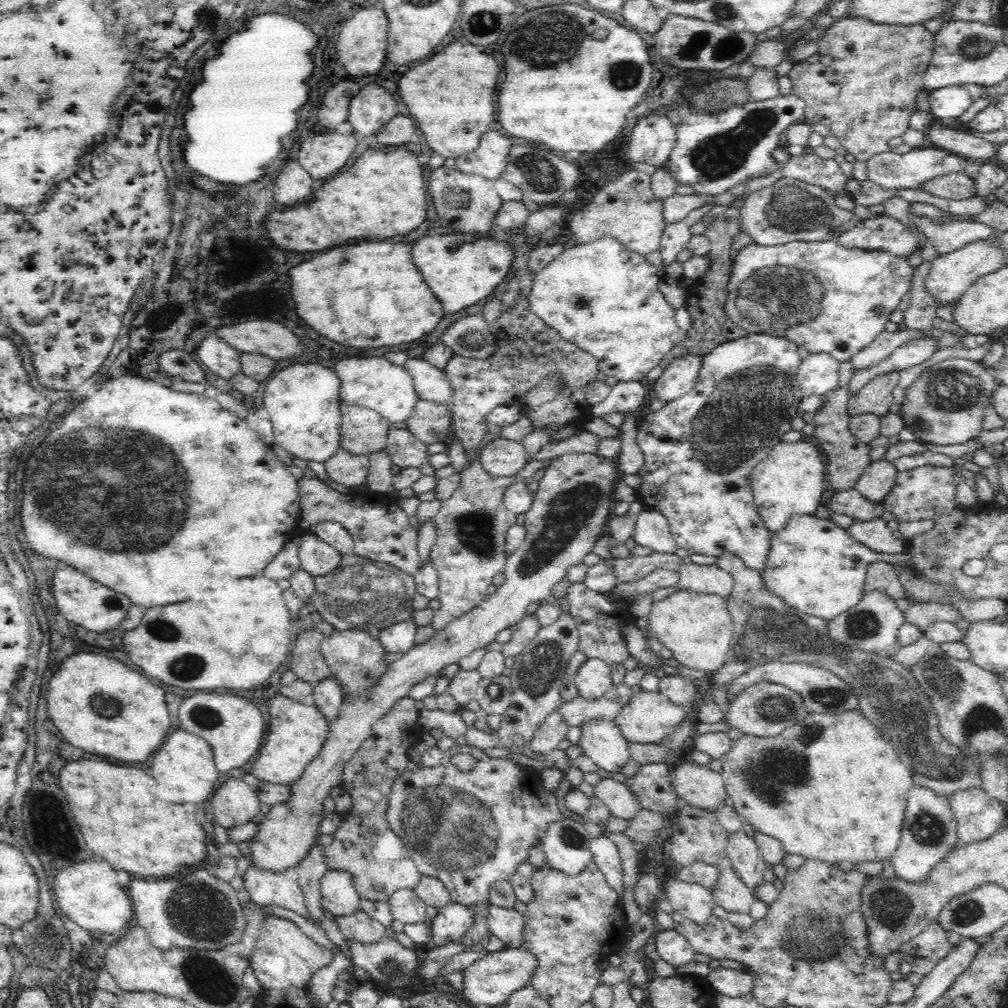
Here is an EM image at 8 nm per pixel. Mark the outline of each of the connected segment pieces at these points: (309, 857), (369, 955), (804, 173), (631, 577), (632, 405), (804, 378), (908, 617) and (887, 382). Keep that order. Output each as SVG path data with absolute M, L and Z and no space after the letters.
M314 844L310 852L297 864L296 872L299 876L299 885L303 890L305 903L310 919L316 925L324 920L324 909L321 905L320 881L330 868L324 860L324 847Z
M388 936L372 944L361 944L350 941L350 951L352 952L352 966L363 968L370 977L378 982L383 982L394 988L406 988L417 979L416 970L422 965L414 949L405 948L404 945L397 942L394 938Z
M803 153L790 157L787 163L781 165L782 178L790 177L808 184L818 185L835 197L847 192L845 186L848 178L835 159L820 158L816 153Z
M656 552L646 556L630 555L628 558L605 559L605 562L611 566L617 582L636 582L644 578L648 573L654 572L657 568L665 568L678 572L684 563L684 559L678 557L676 553Z
M618 381L611 386L610 394L599 402L591 406L591 414L594 417L601 417L613 412L634 412L638 410L642 403L647 404L648 395L642 385L642 381Z
M824 352L804 354L795 376L803 396L823 397L838 387L840 363L832 355Z
M936 602L910 605L903 614L906 623L918 626L921 631L936 621L956 623L958 620L964 619L956 609Z
M892 370L888 374L880 374L873 378L865 387L849 398L848 414L860 416L872 413L884 416L889 413L892 389L898 386L898 379L898 370Z

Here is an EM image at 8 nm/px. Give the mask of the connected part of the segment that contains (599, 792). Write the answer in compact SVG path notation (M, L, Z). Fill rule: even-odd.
M601 778L593 791L610 809L611 814L618 818L631 820L642 810L641 803L631 790L612 778Z

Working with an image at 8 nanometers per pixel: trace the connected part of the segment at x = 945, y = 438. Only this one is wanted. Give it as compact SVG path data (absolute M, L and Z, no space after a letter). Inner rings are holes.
M949 358L924 370L918 379L903 390L906 397L901 404L901 417L905 428L917 435L924 444L964 444L978 436L984 422L984 412L990 406L990 397L996 389L995 376L981 361L966 358Z

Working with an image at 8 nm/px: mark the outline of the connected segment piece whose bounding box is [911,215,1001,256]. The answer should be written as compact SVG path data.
M914 215L911 220L929 238L940 256L947 252L954 252L972 241L986 240L992 234L996 236L1001 232L1000 229L980 221L952 221L945 225L938 225L926 215Z

